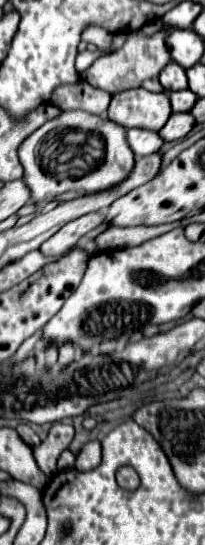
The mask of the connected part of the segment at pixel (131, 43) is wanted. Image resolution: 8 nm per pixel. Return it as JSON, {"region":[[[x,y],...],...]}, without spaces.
{"region":[[[160,29],[154,35],[144,35],[140,31],[132,31],[132,33],[128,33],[124,47],[116,49],[110,55],[98,57],[80,77],[86,83],[90,83],[92,87],[104,89],[110,95],[126,91],[126,89],[136,89],[142,85],[142,81],[158,77],[160,71],[172,61],[170,51],[166,47],[166,35],[168,35],[168,29]]]}

